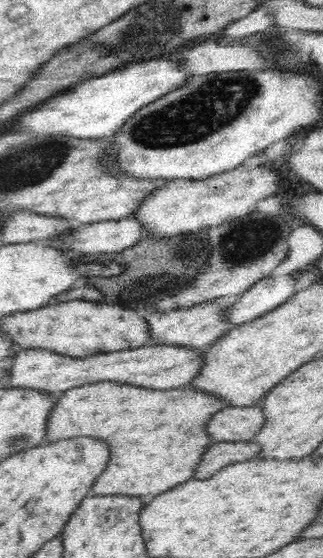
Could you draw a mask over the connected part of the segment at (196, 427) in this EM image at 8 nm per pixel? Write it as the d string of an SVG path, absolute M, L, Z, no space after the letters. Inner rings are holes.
M112 381L88 384L60 393L48 416L43 444L77 436L108 440L112 444L110 464L92 486L92 492L149 499L194 479L204 452L214 443L206 424L228 404L188 386L162 391Z

